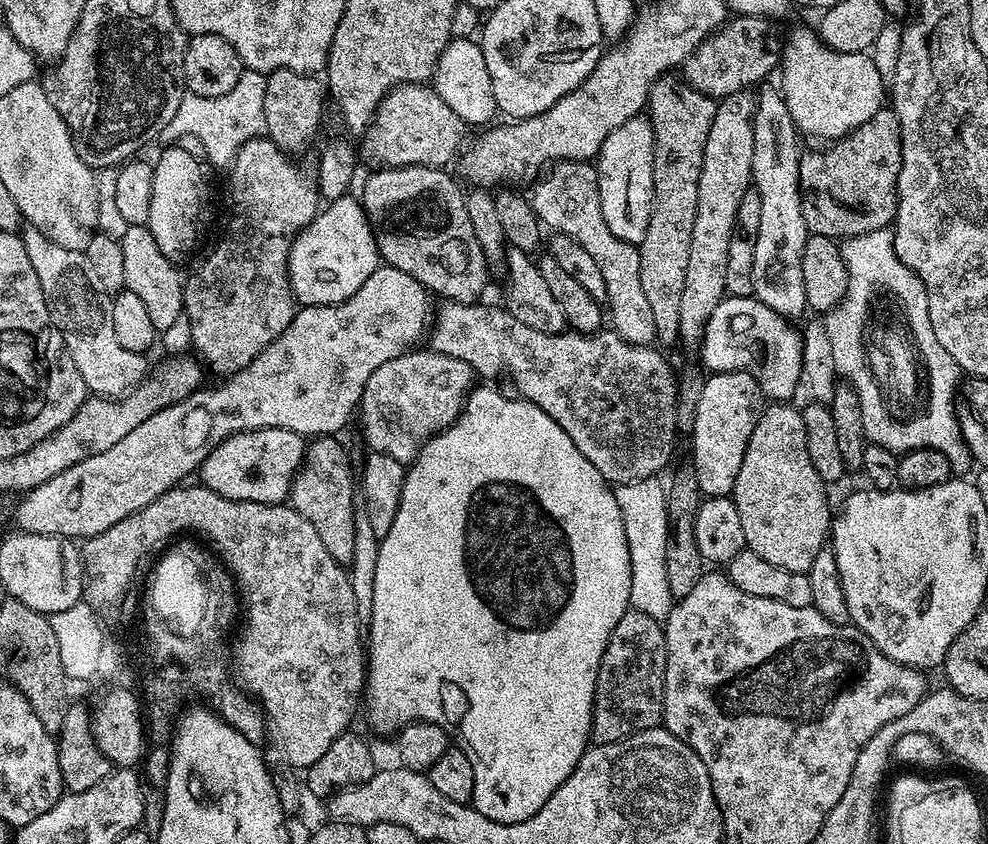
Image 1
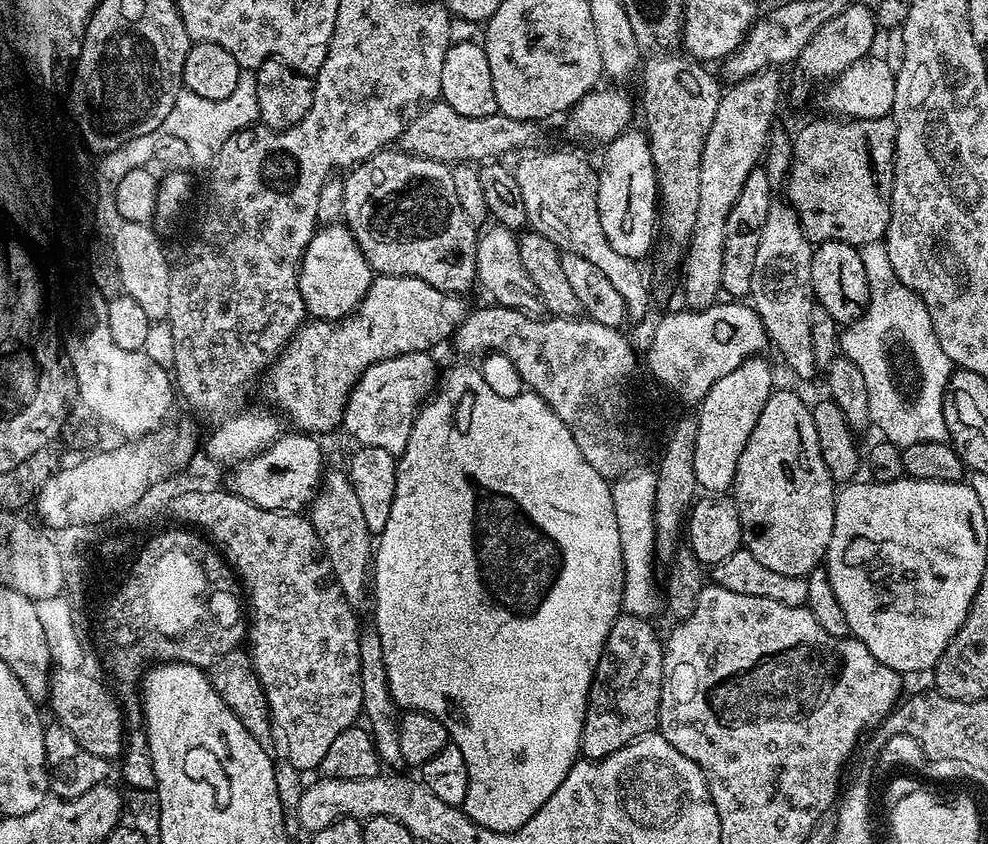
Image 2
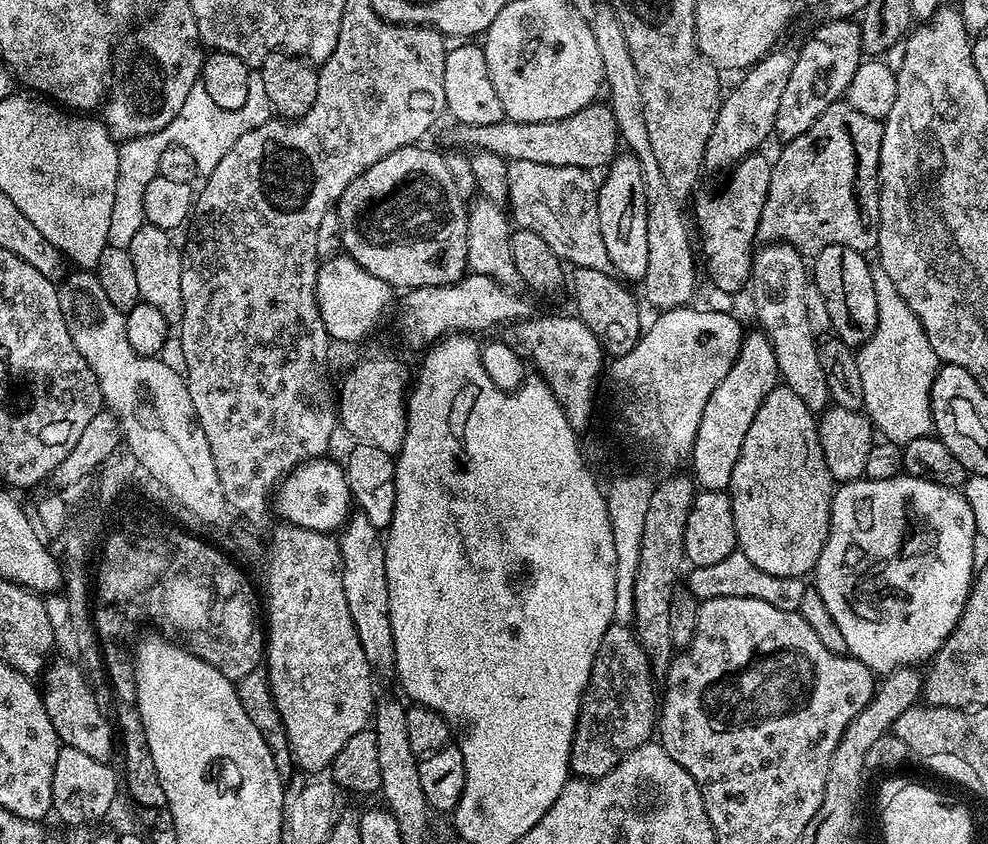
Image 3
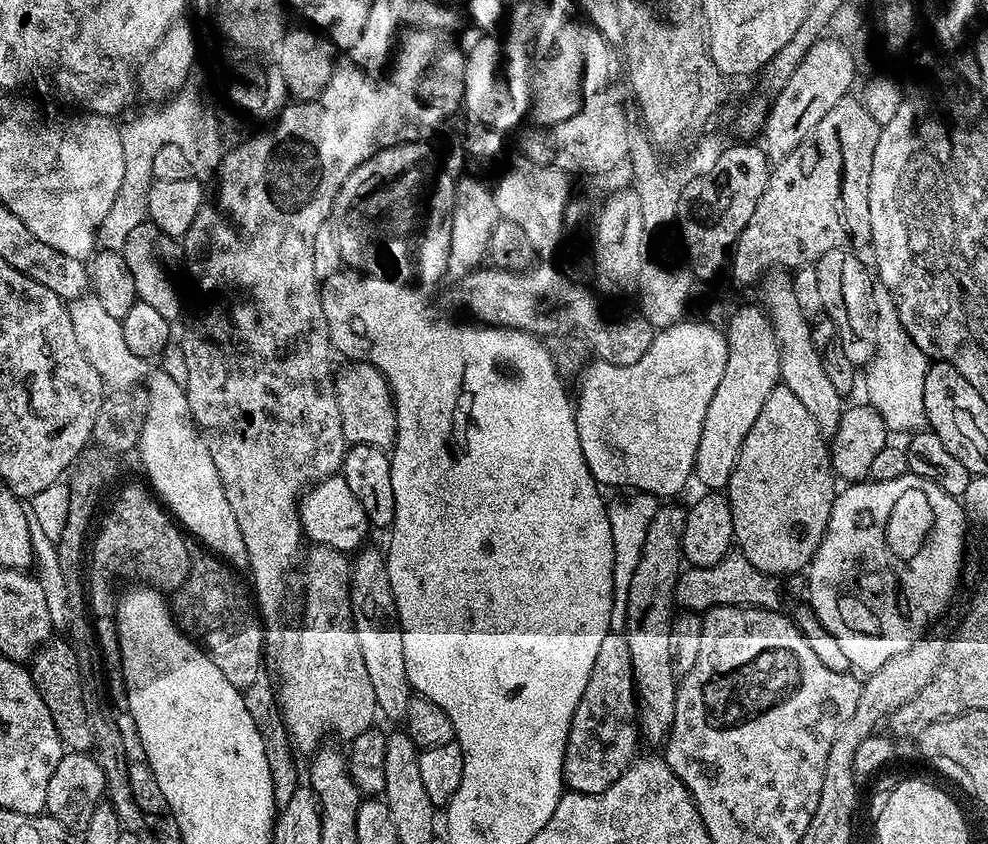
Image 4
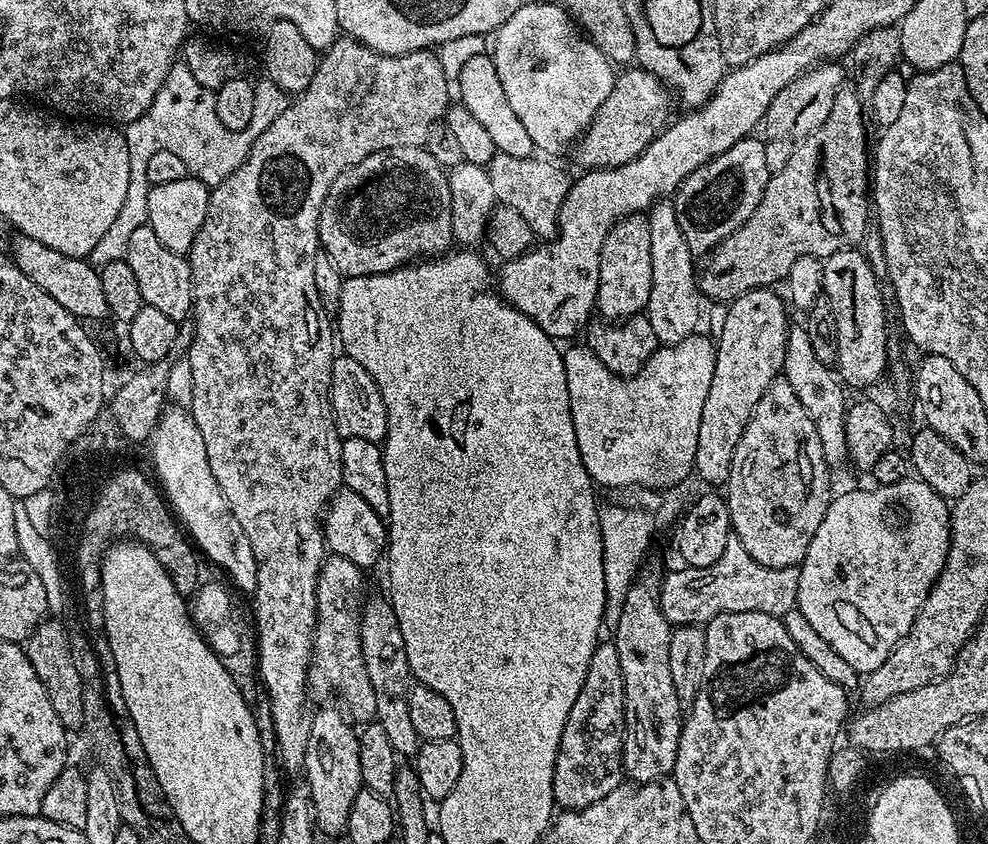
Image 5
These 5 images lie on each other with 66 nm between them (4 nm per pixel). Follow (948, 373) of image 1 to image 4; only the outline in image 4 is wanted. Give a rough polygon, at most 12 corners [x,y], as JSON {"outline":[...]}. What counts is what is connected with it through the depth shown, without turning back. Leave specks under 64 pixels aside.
{"outline":[[879,297],[880,337],[862,376],[889,433],[926,424],[930,358]]}

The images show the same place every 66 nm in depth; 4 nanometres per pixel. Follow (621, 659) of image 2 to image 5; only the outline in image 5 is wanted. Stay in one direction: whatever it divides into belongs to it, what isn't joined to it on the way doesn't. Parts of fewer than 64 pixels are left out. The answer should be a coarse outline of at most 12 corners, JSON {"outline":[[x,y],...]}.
{"outline":[[597,643],[554,762],[560,810],[602,802],[624,776],[626,686]]}

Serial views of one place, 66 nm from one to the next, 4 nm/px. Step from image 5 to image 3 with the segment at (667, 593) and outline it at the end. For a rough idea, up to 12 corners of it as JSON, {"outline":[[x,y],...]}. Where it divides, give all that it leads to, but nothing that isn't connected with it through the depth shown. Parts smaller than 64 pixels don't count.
{"outline":[[739,550],[692,568],[686,587],[699,601],[758,598],[799,612],[799,576],[758,570]]}

